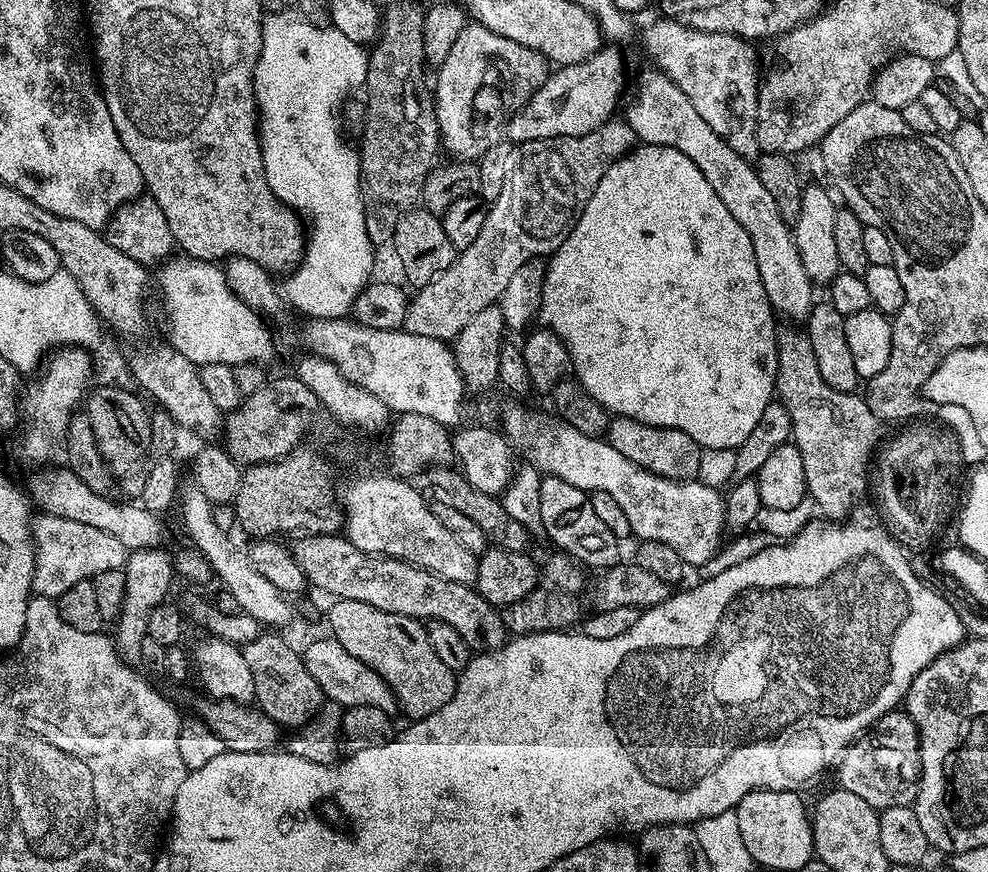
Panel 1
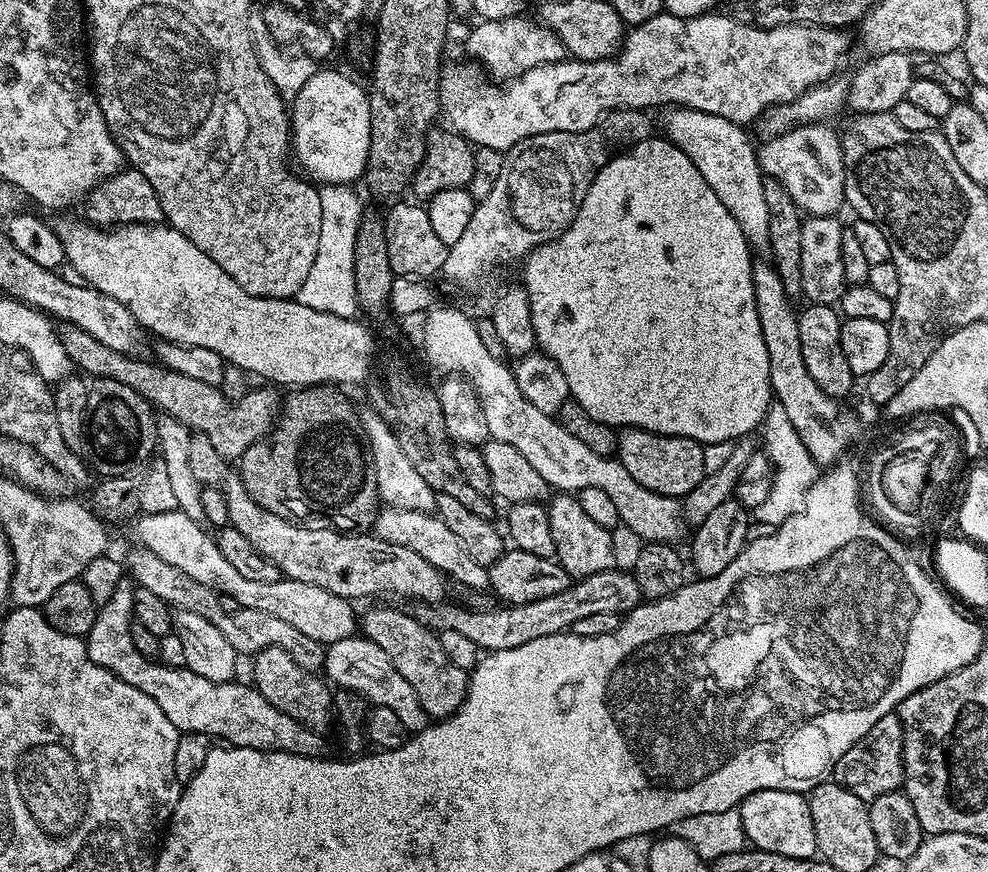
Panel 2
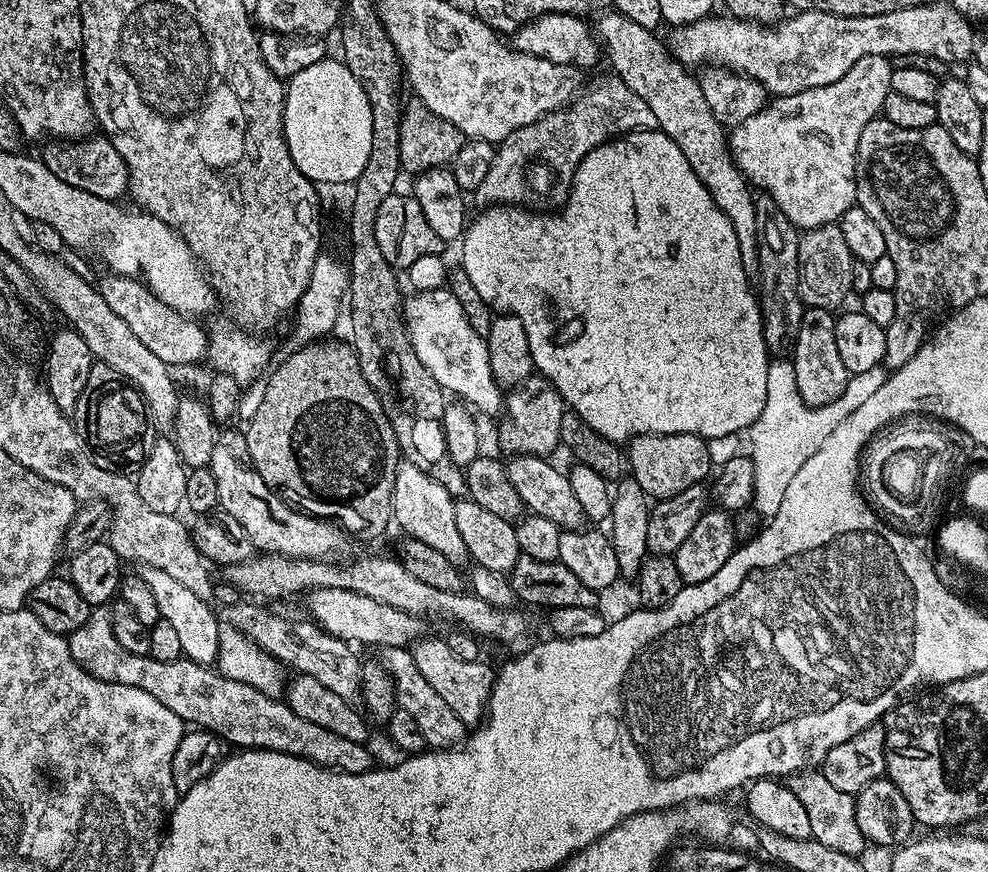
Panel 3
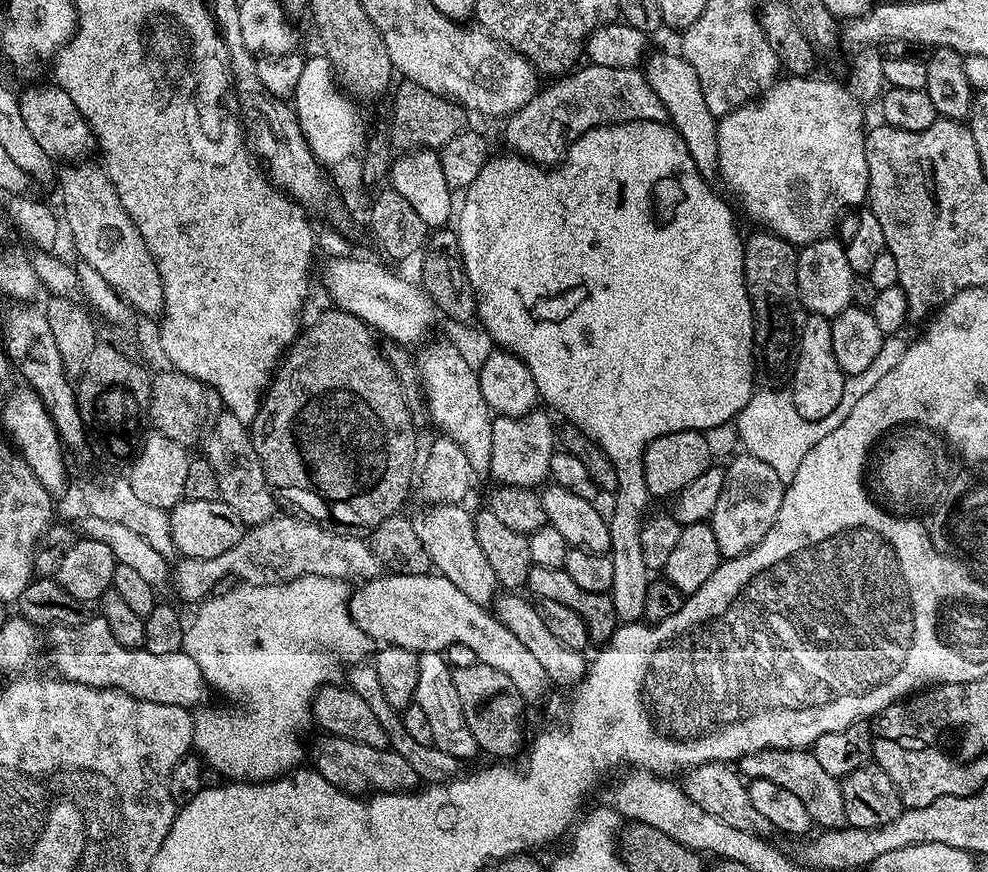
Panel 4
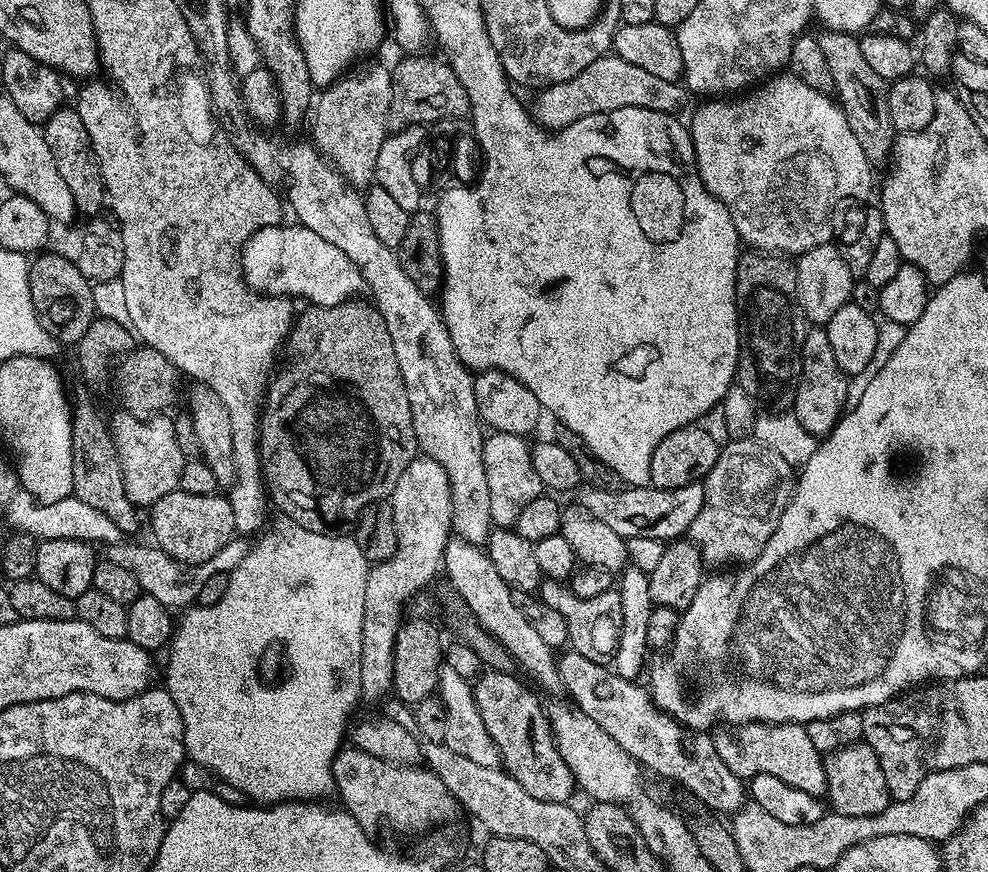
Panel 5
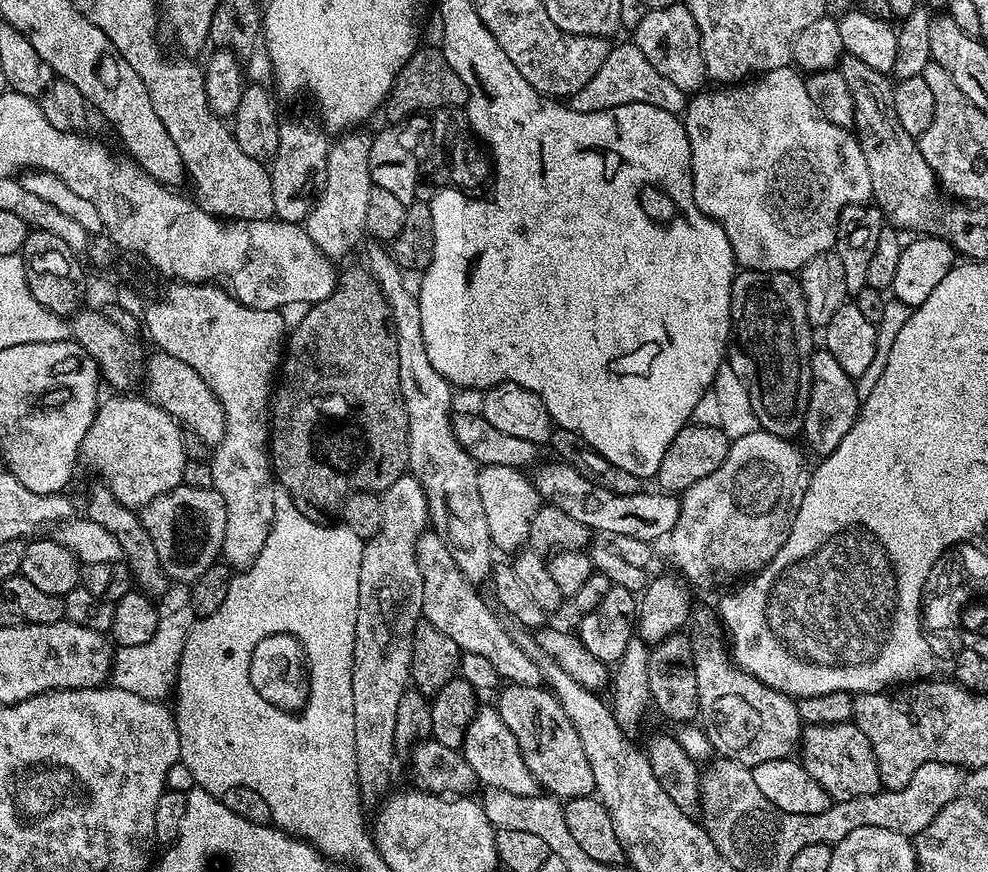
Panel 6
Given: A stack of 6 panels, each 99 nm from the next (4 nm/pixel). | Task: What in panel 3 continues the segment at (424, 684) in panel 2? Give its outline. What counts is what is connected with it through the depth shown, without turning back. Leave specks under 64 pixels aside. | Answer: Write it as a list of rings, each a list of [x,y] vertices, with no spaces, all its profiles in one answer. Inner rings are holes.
[[[420,638],[411,645],[410,651],[418,670],[422,670],[422,678],[434,686],[438,698],[458,714],[458,718],[465,726],[476,726],[485,719],[488,711],[488,699],[492,693],[494,668],[484,664],[483,659],[474,662],[462,662],[462,658],[454,658],[447,639],[424,640]]]

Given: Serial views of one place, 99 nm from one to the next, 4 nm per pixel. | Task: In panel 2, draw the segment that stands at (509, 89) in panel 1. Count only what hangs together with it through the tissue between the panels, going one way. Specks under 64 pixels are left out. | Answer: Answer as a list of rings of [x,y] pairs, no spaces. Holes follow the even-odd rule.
[[[517,14],[501,20],[480,20],[477,28],[468,36],[468,52],[473,61],[489,77],[500,82],[507,82],[513,76],[526,74],[534,66],[553,64],[565,59],[564,43],[544,24],[535,19],[527,20],[527,15]]]

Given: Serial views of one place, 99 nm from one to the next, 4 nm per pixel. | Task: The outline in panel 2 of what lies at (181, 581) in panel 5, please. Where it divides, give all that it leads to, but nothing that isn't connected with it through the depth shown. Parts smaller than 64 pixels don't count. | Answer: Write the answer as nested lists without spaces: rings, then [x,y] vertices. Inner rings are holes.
[[[619,567],[598,574],[590,574],[569,583],[562,594],[550,598],[538,598],[525,604],[504,604],[490,608],[469,608],[459,603],[441,602],[429,604],[417,603],[414,615],[421,624],[433,630],[459,630],[465,638],[471,638],[485,653],[498,650],[514,650],[514,646],[523,646],[525,642],[534,642],[534,638],[546,638],[559,632],[568,632],[582,618],[590,614],[627,614],[641,603],[642,595],[633,573],[620,572]]]

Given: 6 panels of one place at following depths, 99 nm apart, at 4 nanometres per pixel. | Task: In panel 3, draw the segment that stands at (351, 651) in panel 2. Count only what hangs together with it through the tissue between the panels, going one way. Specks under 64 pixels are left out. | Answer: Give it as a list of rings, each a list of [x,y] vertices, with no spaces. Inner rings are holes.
[[[407,647],[385,648],[379,655],[379,663],[383,664],[392,676],[398,707],[413,716],[418,730],[422,730],[425,745],[432,750],[451,750],[463,745],[466,740],[466,726],[460,721],[458,714],[454,714],[454,710],[450,710],[450,706],[446,706],[446,702],[438,698],[434,686],[430,686],[430,682],[422,678],[422,670],[418,670],[411,651]]]

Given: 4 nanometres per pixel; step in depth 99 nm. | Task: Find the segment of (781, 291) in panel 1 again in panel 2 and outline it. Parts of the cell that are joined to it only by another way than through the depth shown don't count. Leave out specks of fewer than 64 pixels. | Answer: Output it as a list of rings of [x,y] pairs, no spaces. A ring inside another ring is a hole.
[[[672,106],[664,116],[663,135],[677,144],[698,166],[702,178],[718,194],[722,206],[730,210],[734,222],[748,239],[749,247],[757,253],[768,252],[770,242],[770,212],[766,210],[766,190],[762,190],[764,173],[760,170],[760,157],[757,145],[747,136],[739,124],[730,122],[718,114],[706,114],[693,108]]]

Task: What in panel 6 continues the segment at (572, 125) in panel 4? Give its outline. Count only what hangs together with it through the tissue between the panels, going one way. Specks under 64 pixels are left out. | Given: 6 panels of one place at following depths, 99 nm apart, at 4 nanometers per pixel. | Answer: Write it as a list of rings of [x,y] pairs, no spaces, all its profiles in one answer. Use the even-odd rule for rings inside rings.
[[[628,42],[617,48],[616,45],[609,47],[608,57],[602,62],[602,70],[598,70],[598,74],[594,74],[594,78],[590,78],[590,82],[586,82],[586,86],[582,86],[578,94],[570,97],[570,106],[579,112],[593,112],[623,104],[649,104],[680,114],[687,108],[688,101],[689,97],[678,90],[678,86],[674,86],[670,78],[662,78],[662,74],[658,74],[658,70],[650,66],[646,54],[638,50],[636,43]]]

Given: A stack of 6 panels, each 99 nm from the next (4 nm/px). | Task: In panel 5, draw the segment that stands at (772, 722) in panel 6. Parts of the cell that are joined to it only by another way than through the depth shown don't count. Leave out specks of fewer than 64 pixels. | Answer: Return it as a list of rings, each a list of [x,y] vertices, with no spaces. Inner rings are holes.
[[[737,724],[725,727],[724,732],[715,733],[718,758],[726,762],[726,767],[736,776],[751,778],[758,774],[774,774],[782,782],[806,790],[806,794],[823,797],[828,791],[824,756],[810,742],[803,724]]]

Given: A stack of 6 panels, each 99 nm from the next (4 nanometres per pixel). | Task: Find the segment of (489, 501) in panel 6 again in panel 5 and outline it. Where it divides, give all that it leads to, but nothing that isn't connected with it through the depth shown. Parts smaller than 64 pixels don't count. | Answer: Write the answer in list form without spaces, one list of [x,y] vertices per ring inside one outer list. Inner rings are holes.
[[[506,432],[485,435],[482,462],[486,466],[486,483],[490,489],[490,518],[497,528],[511,528],[518,514],[534,498],[545,495],[542,478],[534,470],[532,444],[525,437]]]

